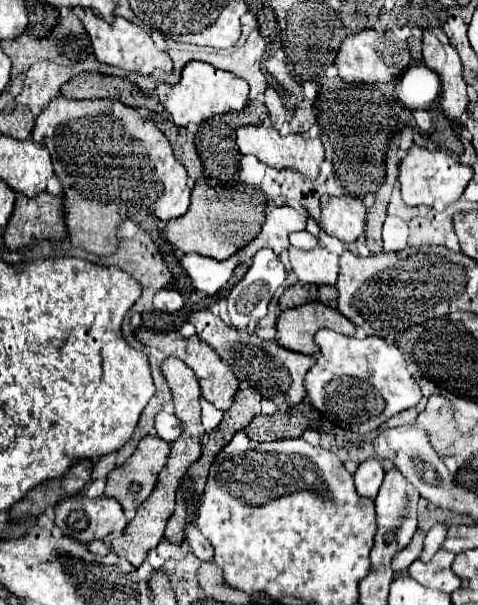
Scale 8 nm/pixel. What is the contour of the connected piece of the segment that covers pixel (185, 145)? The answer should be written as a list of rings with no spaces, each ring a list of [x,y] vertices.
[[[153,116],[155,124],[159,126],[159,130],[167,136],[167,140],[171,142],[173,146],[173,152],[175,152],[175,158],[187,168],[187,174],[193,178],[193,180],[199,180],[203,178],[203,166],[199,166],[201,158],[195,158],[197,156],[197,146],[195,146],[195,136],[187,136],[187,132],[183,128],[177,128],[175,124],[167,122],[163,116]]]

